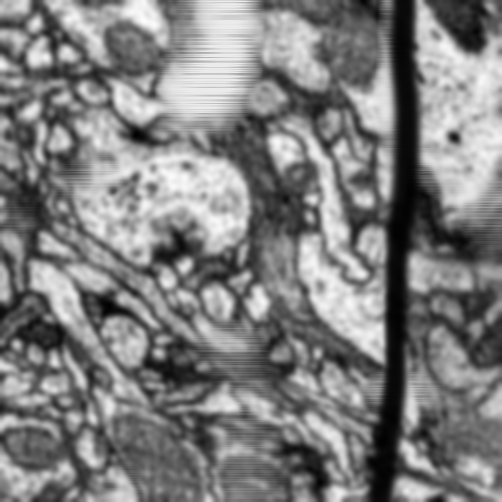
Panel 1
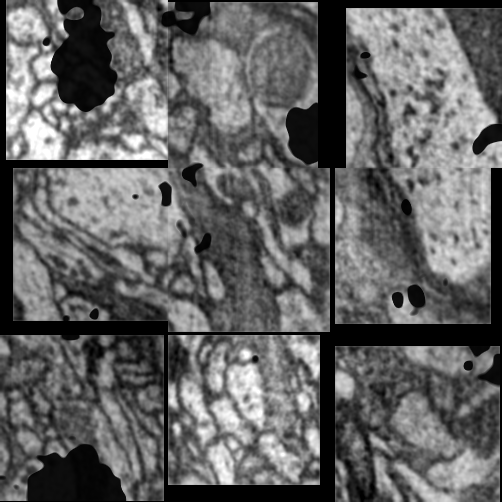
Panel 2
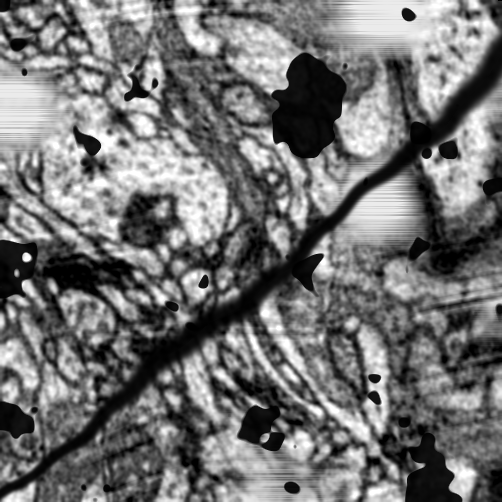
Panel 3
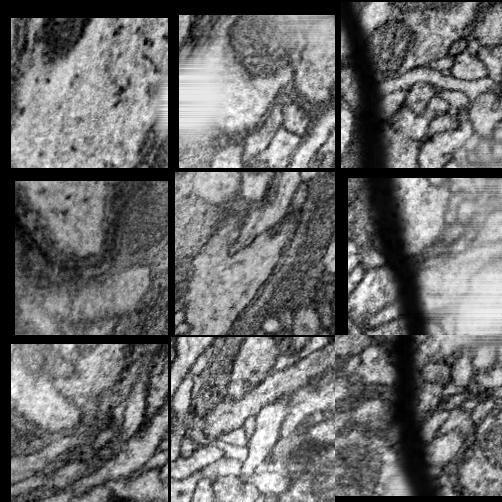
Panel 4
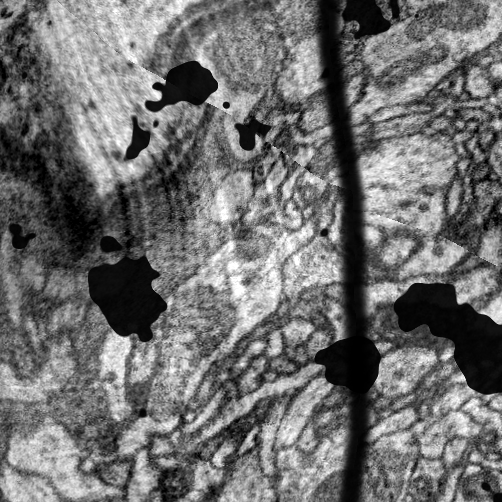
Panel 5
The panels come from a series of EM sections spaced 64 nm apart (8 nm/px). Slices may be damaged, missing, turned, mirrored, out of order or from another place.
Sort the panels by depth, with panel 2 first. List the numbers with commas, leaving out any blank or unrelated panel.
2, 4, 1, 3, 5

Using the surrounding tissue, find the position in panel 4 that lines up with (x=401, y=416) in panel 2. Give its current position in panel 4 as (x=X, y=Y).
(x=123, y=365)

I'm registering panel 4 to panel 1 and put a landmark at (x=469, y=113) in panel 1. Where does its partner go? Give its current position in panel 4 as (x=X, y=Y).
(x=64, y=115)

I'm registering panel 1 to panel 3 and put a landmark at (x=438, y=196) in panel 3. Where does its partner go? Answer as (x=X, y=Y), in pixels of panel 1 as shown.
(x=436, y=174)

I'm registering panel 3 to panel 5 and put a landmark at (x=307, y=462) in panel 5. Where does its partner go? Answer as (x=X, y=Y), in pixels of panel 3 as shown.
(x=170, y=413)

